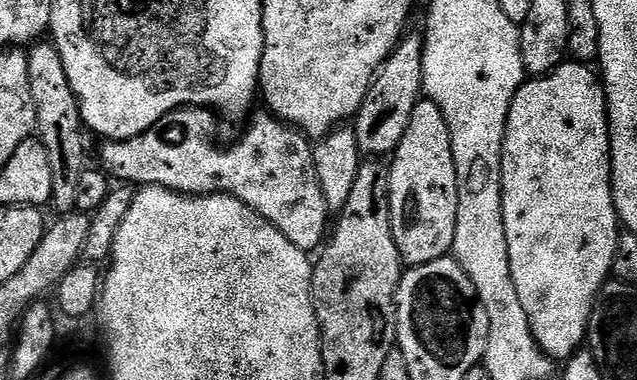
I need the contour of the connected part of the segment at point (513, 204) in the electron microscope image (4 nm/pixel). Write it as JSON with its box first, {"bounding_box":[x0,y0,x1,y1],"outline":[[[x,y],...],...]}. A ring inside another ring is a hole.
{"bounding_box":[502,60,620,360],"outline":[[[566,60],[548,74],[523,81],[506,117],[506,135],[502,149],[502,211],[504,232],[508,236],[512,284],[516,284],[520,304],[524,304],[524,312],[528,312],[528,324],[532,328],[532,336],[540,344],[540,348],[554,360],[569,358],[587,341],[590,313],[600,288],[611,277],[612,260],[616,256],[616,240],[620,233],[618,209],[614,206],[614,180],[610,177],[610,116],[606,105],[606,92],[599,75],[595,71],[593,74],[590,69],[589,65]]]}

